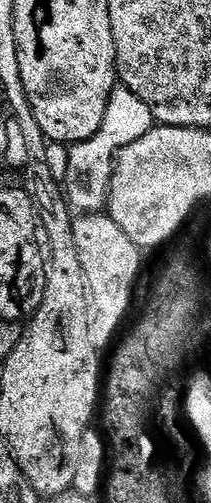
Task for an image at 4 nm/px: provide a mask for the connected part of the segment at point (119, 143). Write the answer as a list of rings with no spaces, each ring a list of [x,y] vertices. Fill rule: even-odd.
[[[118,86],[107,103],[106,115],[98,134],[94,134],[94,138],[86,142],[71,145],[68,150],[70,166],[66,166],[66,178],[62,181],[62,187],[69,205],[77,213],[100,214],[105,211],[116,155],[126,146],[130,146],[130,142],[138,142],[138,138],[142,138],[153,127],[150,108],[130,89]]]

